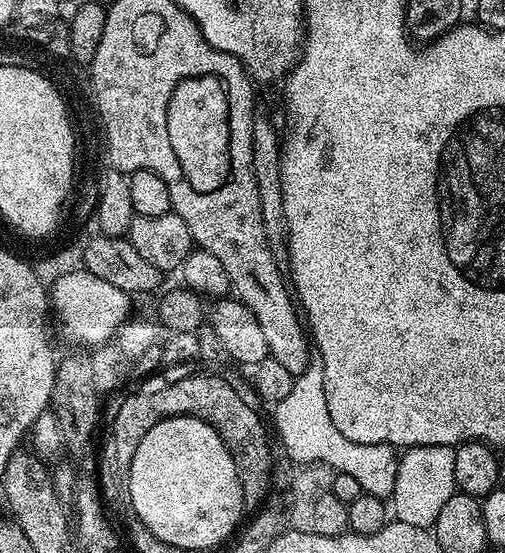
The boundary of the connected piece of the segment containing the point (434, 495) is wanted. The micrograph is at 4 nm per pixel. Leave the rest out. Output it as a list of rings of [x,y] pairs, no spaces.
[[[449,444],[417,446],[406,449],[399,456],[397,482],[389,497],[395,520],[426,529],[430,529],[437,522],[437,514],[441,514],[441,506],[445,506],[445,502],[449,502],[449,498],[457,491],[453,478],[454,457],[455,448]]]

